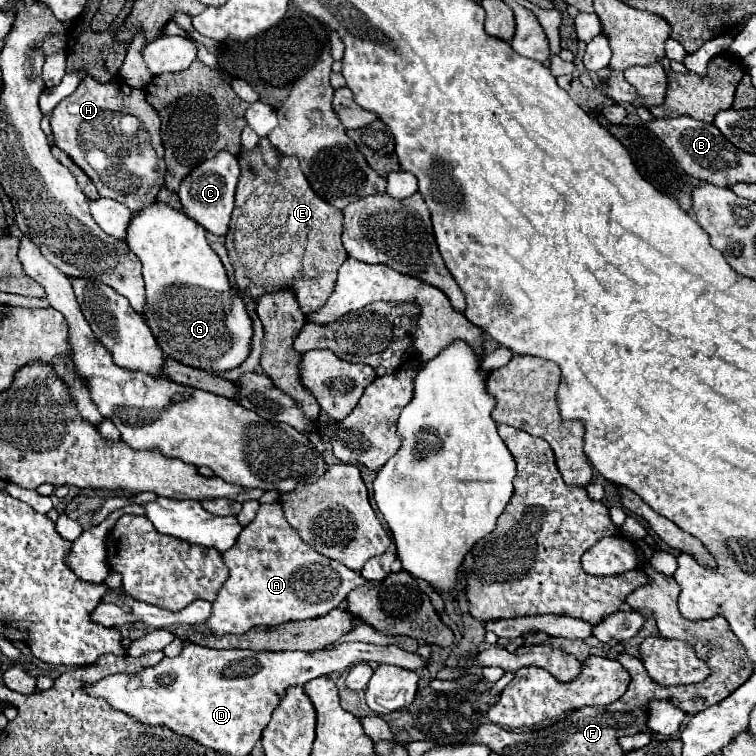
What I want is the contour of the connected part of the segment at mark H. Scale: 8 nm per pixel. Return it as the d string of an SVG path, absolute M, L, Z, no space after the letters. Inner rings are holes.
M88 76L48 118L56 146L88 174L100 196L126 204L132 212L156 200L166 172L164 148L160 140L160 118L146 102L142 88L132 88L124 80L120 80L120 84L102 84Z

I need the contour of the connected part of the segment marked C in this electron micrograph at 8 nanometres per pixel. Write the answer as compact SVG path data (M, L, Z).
M218 152L214 158L204 160L194 168L194 172L190 172L190 176L186 176L186 180L182 180L178 188L182 210L200 226L204 226L208 232L216 236L224 236L228 230L230 214L234 210L234 192L236 192L238 176L240 176L238 156L230 152Z

